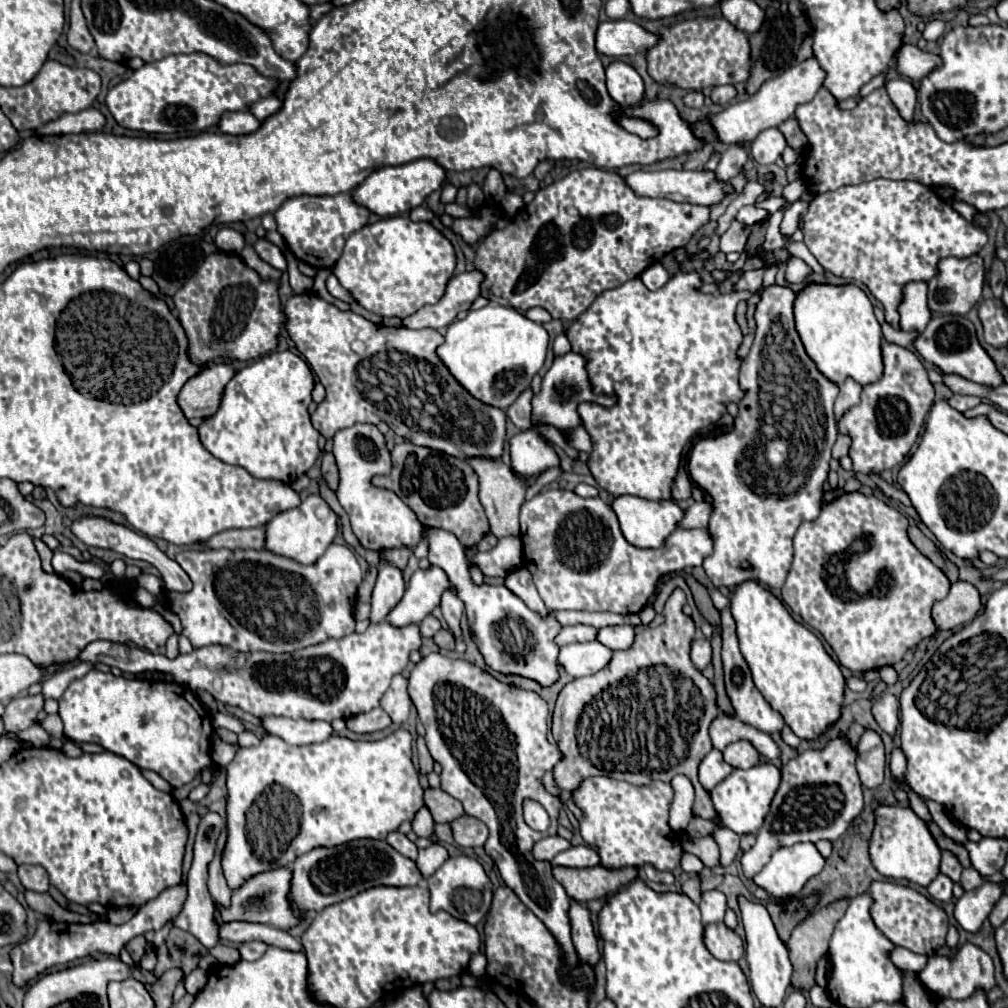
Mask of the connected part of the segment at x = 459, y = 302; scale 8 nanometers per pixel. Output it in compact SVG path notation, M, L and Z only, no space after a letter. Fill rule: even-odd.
M479 270L463 272L453 276L445 288L445 294L437 304L429 304L419 308L415 314L403 320L407 328L445 328L449 326L461 310L469 310L471 302L479 296L479 286L483 282L483 274Z

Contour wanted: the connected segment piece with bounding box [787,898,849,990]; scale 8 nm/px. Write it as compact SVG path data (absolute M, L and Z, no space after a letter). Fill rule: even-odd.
M841 898L841 900L835 900L831 902L829 906L809 914L791 934L789 942L787 942L787 948L789 948L789 956L791 956L791 964L793 964L793 978L791 978L791 984L795 988L803 988L803 990L809 990L813 984L815 984L815 964L827 956L827 950L829 950L829 938L833 934L833 928L835 924L841 920L843 912L847 910L847 904L849 904L849 898Z

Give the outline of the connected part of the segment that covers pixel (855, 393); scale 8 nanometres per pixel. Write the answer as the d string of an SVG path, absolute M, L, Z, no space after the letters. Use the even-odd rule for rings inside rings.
M847 378L843 384L839 384L839 396L835 400L835 418L839 420L839 416L843 416L843 412L855 404L859 404L859 396L861 396L861 384Z

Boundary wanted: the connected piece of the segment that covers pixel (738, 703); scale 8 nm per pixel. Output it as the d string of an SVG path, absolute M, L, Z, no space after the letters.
M729 626L723 628L723 652L721 652L721 656L723 656L723 668L725 668L727 696L729 696L731 704L733 704L733 708L735 708L737 718L743 720L745 724L751 724L751 726L767 732L767 734L779 732L783 728L783 724L785 724L783 716L777 710L773 710L767 704L767 700L761 696L761 692L755 688L755 684L751 680L751 670L749 670L749 666L747 666L743 654L741 654L741 650L739 650L739 642L737 642L737 634L735 634L733 626L731 628Z

